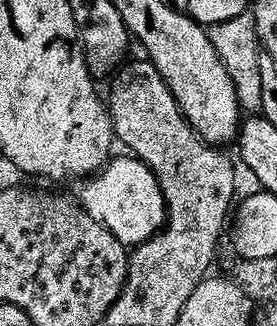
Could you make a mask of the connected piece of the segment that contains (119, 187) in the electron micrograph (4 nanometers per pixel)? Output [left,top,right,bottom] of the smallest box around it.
[78,156,168,248]

